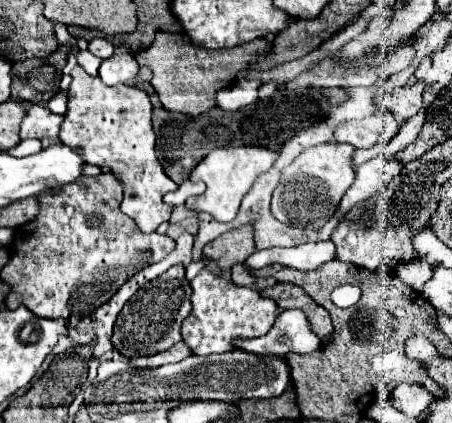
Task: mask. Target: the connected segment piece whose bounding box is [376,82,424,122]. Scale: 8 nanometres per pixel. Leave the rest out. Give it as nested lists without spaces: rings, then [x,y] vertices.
[[[422,82],[414,86],[404,86],[404,88],[394,90],[392,94],[378,96],[376,104],[382,110],[392,112],[400,122],[406,122],[408,118],[418,114],[418,110],[422,108],[422,90],[424,90]]]

